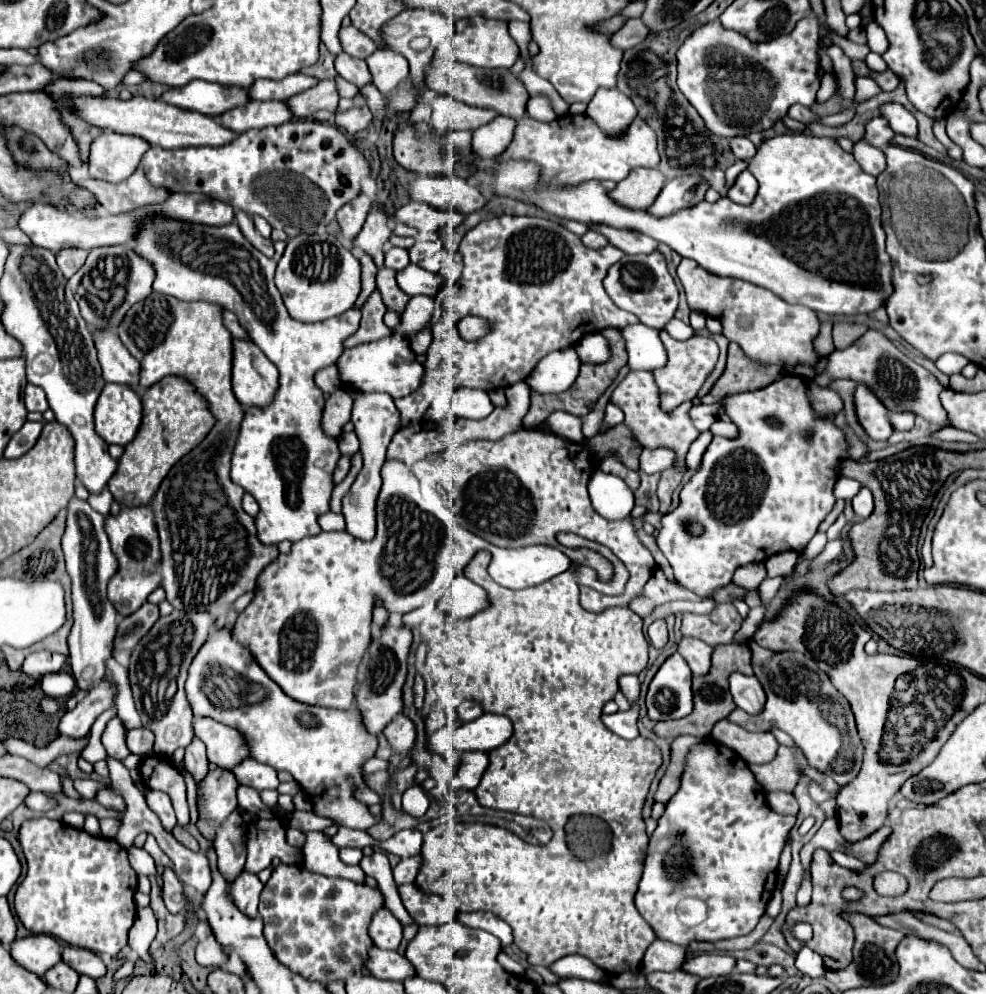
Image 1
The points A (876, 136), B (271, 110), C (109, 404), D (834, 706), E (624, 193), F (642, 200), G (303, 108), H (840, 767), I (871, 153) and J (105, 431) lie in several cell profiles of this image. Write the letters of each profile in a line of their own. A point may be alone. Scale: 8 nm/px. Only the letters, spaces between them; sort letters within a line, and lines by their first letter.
A
B
C J
D H
E F
G
I

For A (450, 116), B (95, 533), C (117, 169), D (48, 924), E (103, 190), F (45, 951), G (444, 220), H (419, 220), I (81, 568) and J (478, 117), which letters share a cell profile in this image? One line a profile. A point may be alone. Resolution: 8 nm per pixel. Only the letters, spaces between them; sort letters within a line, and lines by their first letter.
A J
B I
C
D
E
F
G H

